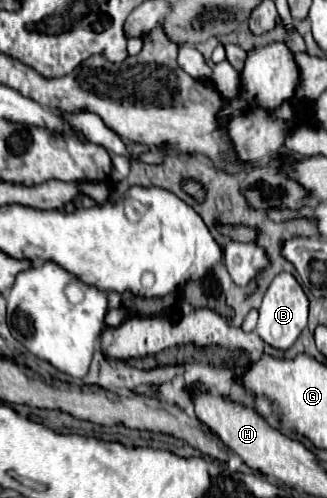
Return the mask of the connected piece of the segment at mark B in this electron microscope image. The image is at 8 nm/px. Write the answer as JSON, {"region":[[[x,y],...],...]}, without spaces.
{"region":[[[281,272],[273,280],[273,284],[269,286],[269,290],[263,298],[263,304],[259,308],[259,324],[257,324],[255,332],[273,348],[287,350],[295,344],[301,330],[307,326],[307,316],[309,316],[309,298],[305,296],[301,284],[295,280],[293,274]]]}

